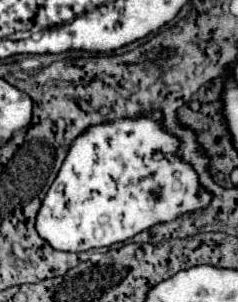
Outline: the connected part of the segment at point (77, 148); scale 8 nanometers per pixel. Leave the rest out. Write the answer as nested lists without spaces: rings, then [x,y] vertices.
[[[152,111],[148,117],[90,127],[70,147],[56,181],[42,201],[36,217],[38,235],[58,251],[78,253],[126,241],[156,223],[166,223],[184,213],[206,207],[212,195],[198,187],[196,171],[176,155],[178,147],[178,139],[162,129],[160,111]]]

